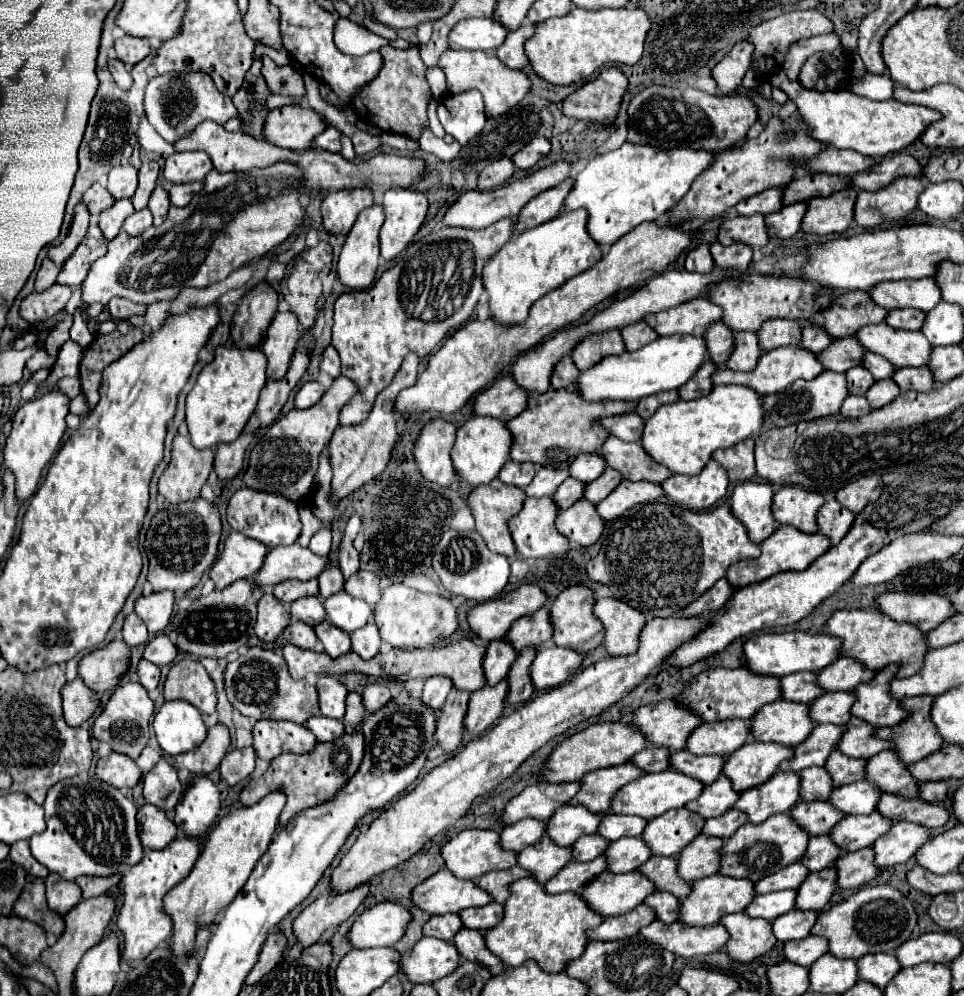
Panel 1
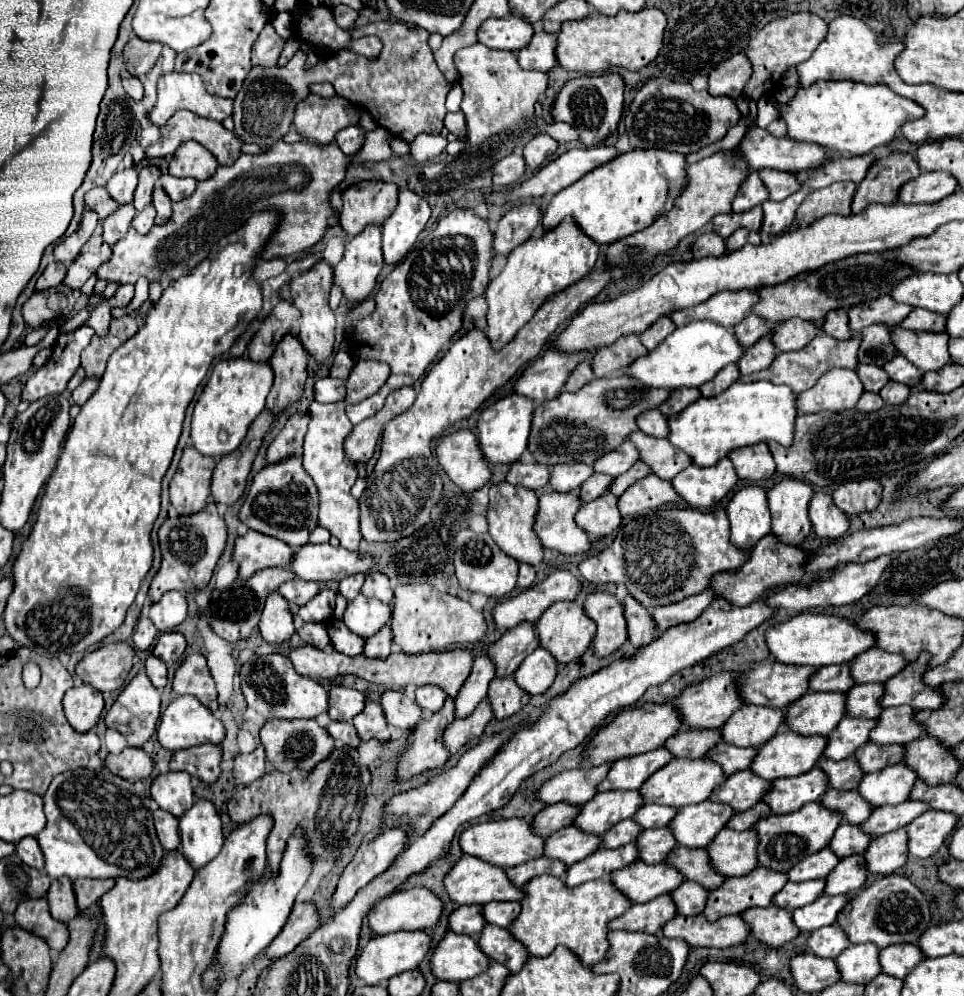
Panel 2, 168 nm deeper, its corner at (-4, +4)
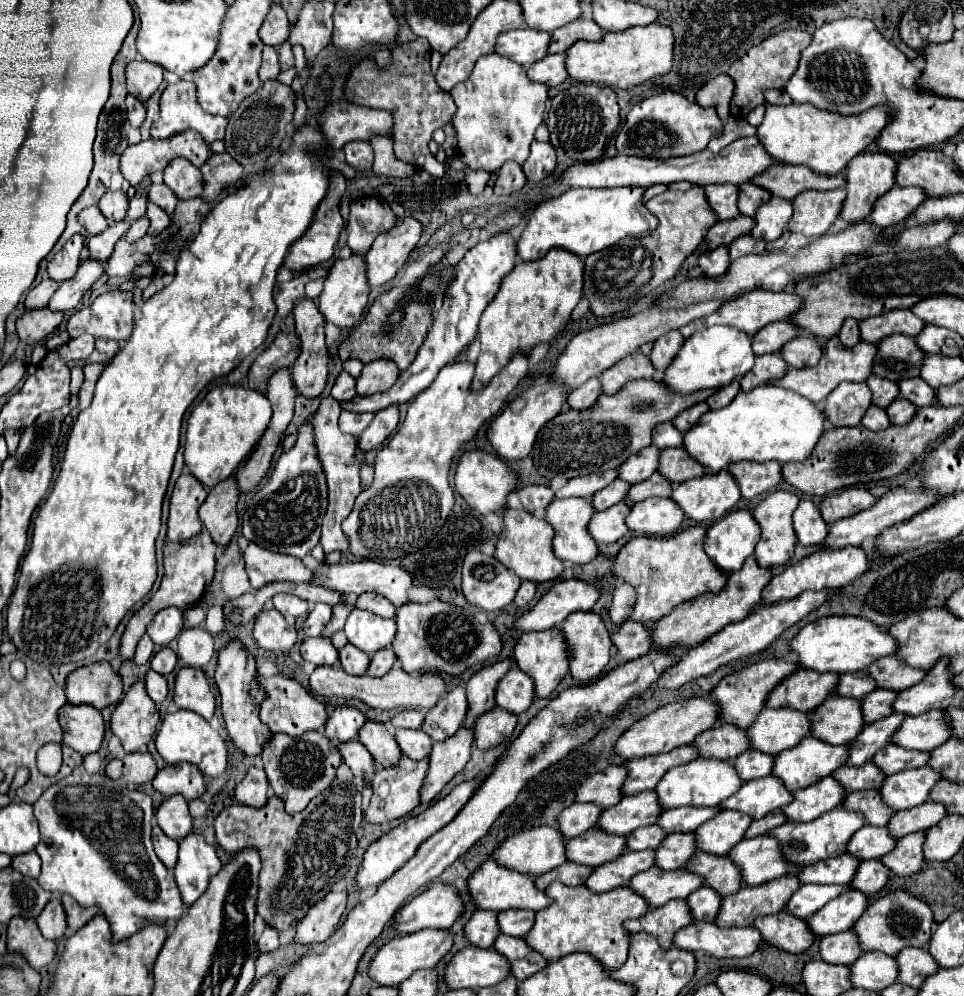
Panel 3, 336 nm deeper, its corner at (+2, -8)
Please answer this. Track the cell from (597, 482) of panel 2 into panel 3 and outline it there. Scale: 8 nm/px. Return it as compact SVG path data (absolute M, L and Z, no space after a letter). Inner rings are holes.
M615 480L613 484L605 486L601 492L593 494L591 504L593 504L595 510L605 510L605 508L609 508L609 506L613 506L613 504L623 502L627 490L629 490L629 484L627 484L627 482L623 482L623 480Z

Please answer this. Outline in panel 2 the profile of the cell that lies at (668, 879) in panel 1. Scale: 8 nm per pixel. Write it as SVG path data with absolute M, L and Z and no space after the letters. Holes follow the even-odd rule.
M679 846L675 852L671 852L671 856L667 856L667 864L675 866L687 880L703 884L707 890L721 886L725 880L725 876L711 866L711 858L707 856L705 848Z

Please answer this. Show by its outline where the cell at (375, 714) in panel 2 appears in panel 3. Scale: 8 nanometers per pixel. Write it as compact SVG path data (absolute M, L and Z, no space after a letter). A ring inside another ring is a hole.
M367 720L367 724L359 732L359 742L369 750L373 760L381 766L393 766L401 756L393 732L385 724Z

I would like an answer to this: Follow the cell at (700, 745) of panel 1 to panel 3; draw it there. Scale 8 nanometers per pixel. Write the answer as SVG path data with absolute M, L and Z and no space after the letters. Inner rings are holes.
M765 708L745 732L749 734L749 746L753 750L775 756L809 736L809 718L805 712L791 708Z

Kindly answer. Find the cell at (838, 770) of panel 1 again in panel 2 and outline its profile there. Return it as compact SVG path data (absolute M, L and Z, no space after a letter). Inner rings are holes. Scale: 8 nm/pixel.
M867 742L863 748L859 748L859 752L855 752L855 758L859 760L859 764L863 764L863 772L877 772L885 766L901 762L905 758L905 746L903 744L881 746Z

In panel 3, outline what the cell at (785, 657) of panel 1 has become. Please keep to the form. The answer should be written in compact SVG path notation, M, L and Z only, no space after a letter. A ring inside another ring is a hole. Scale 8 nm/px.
M827 616L819 618L817 622L807 624L799 630L799 634L791 640L791 652L797 654L797 666L815 670L815 672L859 672L867 670L871 662L875 662L881 656L891 656L897 650L895 640L879 630L879 626L869 624L863 618L855 616Z

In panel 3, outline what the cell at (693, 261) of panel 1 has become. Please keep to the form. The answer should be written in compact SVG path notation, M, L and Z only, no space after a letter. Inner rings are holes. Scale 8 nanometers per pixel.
M719 246L713 250L705 250L699 254L699 266L705 276L721 276L729 268L729 252L727 246Z

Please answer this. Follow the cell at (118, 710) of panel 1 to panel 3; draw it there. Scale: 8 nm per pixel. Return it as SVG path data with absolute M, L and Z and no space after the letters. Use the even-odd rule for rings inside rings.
M135 682L111 714L111 732L121 740L125 752L147 746L159 724L159 710L147 696L145 684Z

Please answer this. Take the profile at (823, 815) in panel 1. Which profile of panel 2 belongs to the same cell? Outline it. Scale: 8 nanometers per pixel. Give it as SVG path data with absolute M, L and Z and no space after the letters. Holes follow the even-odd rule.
M831 788L831 790L827 790L827 794L823 796L821 802L831 810L839 810L843 814L843 820L851 822L851 824L865 822L873 812L873 806L857 790L847 792L847 790Z

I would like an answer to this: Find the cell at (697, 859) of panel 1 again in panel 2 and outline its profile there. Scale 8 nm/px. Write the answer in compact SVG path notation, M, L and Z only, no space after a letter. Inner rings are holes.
M725 828L707 846L707 852L717 872L723 872L729 878L729 876L745 876L757 868L757 846L759 838L753 828L745 832Z

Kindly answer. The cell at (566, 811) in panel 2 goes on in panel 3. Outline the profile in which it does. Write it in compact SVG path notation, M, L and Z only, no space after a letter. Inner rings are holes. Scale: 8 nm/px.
M571 804L557 818L557 830L563 838L573 838L597 824L601 808L595 804Z

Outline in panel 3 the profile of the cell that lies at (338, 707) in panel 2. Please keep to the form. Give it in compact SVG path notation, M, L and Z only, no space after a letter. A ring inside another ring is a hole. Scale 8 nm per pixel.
M337 706L325 722L325 736L333 742L347 742L359 734L359 728L365 724L365 716L353 706Z

